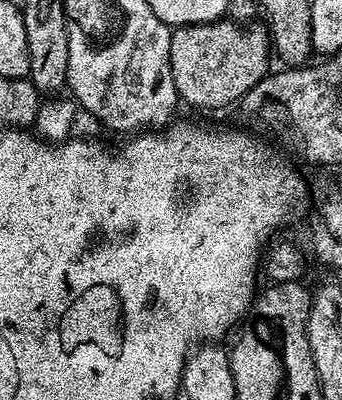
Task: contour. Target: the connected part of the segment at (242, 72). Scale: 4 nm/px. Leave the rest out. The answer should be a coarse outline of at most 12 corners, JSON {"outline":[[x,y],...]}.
{"outline":[[261,26],[170,32],[172,81],[190,107],[226,107],[271,70]]}

